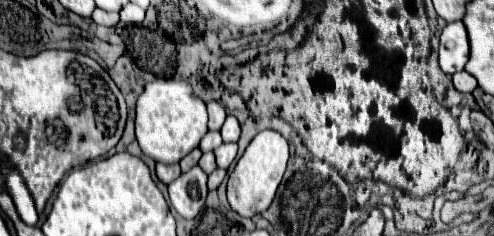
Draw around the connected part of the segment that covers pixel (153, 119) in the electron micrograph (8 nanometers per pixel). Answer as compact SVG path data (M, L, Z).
M157 78L154 82L148 82L144 92L138 98L136 104L136 138L142 148L142 152L156 162L164 164L174 164L180 162L186 154L190 154L194 148L198 148L202 136L208 132L208 113L206 104L202 98L194 96L192 86L188 80L174 80L174 78Z

